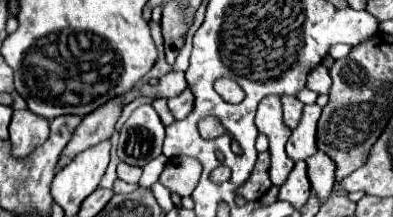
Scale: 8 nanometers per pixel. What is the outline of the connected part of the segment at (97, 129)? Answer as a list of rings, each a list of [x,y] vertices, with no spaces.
[[[123,95],[113,97],[111,103],[99,107],[99,109],[95,109],[95,113],[89,113],[87,117],[83,117],[79,127],[75,129],[73,139],[63,149],[59,165],[65,167],[77,153],[81,153],[101,141],[107,141],[111,137],[111,133],[115,131],[115,123],[121,115],[121,109],[123,109]]]

